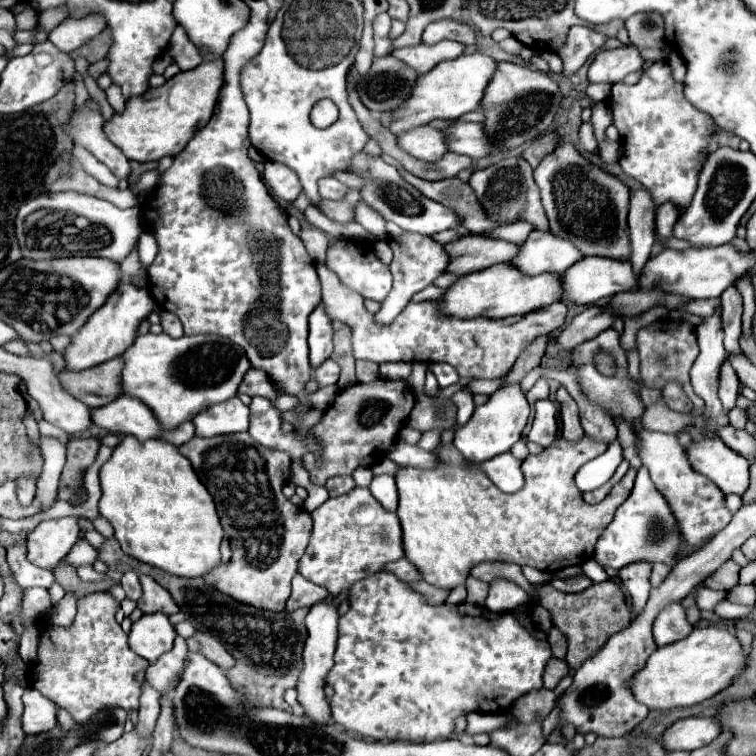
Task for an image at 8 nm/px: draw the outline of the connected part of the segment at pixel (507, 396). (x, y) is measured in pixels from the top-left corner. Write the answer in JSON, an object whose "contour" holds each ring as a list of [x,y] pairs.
{"contour":[[[508,385],[504,389],[498,389],[494,395],[490,395],[488,403],[476,407],[472,419],[466,425],[456,429],[454,447],[460,453],[466,453],[468,461],[488,461],[490,457],[506,453],[520,439],[522,429],[528,423],[528,415],[530,407],[524,393],[520,391],[520,385]]]}

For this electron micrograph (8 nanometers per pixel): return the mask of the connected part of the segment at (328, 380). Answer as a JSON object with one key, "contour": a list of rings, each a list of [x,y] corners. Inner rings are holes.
{"contour":[[[326,359],[326,361],[324,361],[320,367],[316,367],[314,373],[312,373],[312,377],[318,381],[320,387],[336,385],[338,375],[340,375],[340,367],[338,367],[338,363],[332,361],[332,359]]]}

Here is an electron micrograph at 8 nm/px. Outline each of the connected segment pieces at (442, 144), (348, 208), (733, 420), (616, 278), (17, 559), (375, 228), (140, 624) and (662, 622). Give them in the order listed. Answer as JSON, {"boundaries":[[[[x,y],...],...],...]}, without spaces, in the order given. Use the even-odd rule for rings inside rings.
{"boundaries":[[[[428,125],[416,127],[414,131],[408,131],[406,135],[400,135],[398,145],[406,153],[410,153],[410,155],[414,155],[414,157],[418,157],[422,161],[428,161],[428,163],[434,163],[444,153],[448,153],[444,133],[438,131],[438,129],[432,129]]],[[[348,189],[348,193],[346,193],[344,199],[340,199],[340,201],[326,201],[324,199],[318,205],[318,209],[328,219],[346,225],[346,223],[352,223],[354,221],[354,207],[356,207],[358,201],[360,201],[360,191],[358,189]]],[[[734,409],[734,411],[730,411],[730,425],[732,427],[738,427],[738,429],[744,429],[744,425],[746,425],[746,421],[748,421],[748,411],[746,409]]],[[[586,257],[586,259],[582,259],[582,263],[576,263],[574,267],[570,267],[570,271],[564,271],[562,283],[564,283],[562,301],[592,305],[592,303],[598,303],[600,299],[608,299],[616,293],[638,287],[640,273],[632,271],[630,261],[618,261],[618,259],[608,259],[608,257]]],[[[14,545],[8,549],[8,565],[10,565],[14,579],[18,581],[18,585],[22,589],[30,589],[30,587],[50,589],[52,583],[56,581],[52,571],[32,565],[24,555],[24,547],[20,547],[20,545]]],[[[358,203],[356,207],[356,221],[376,239],[384,239],[386,237],[386,221],[382,219],[382,215],[378,215],[374,209],[370,209],[366,203]]],[[[154,613],[154,615],[142,615],[128,633],[128,647],[154,663],[162,653],[172,649],[176,631],[166,615]]],[[[674,601],[664,607],[654,621],[654,641],[658,647],[684,639],[692,631],[692,625],[686,621],[682,601]]]]}

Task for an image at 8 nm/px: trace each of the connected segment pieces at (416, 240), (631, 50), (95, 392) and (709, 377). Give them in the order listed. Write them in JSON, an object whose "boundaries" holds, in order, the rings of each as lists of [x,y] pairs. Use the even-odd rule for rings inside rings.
{"boundaries":[[[[402,231],[402,235],[394,237],[388,235],[388,245],[394,251],[394,259],[390,263],[390,271],[394,275],[394,287],[390,291],[390,295],[382,301],[382,309],[376,313],[376,321],[378,323],[390,323],[394,321],[394,317],[408,305],[408,301],[412,299],[414,293],[422,291],[424,287],[432,285],[436,277],[444,275],[448,265],[450,265],[450,255],[446,253],[444,245],[434,241],[430,235],[420,235],[420,233],[410,233],[410,231]]],[[[620,47],[610,51],[600,51],[588,69],[590,83],[618,83],[628,73],[642,69],[644,59],[636,47]]],[[[118,357],[98,367],[92,367],[90,371],[80,371],[78,375],[70,375],[64,369],[58,373],[58,377],[62,379],[62,387],[66,387],[70,395],[86,403],[90,409],[96,409],[124,395],[122,369],[124,369],[124,359]]],[[[714,313],[710,317],[704,317],[704,321],[696,327],[696,337],[698,337],[698,347],[700,347],[700,355],[696,359],[696,363],[692,365],[692,371],[690,371],[690,377],[692,377],[692,387],[696,391],[696,395],[700,395],[706,403],[706,423],[704,427],[712,433],[716,433],[718,427],[722,427],[722,423],[728,423],[728,417],[722,413],[722,405],[720,405],[720,399],[718,399],[718,375],[720,375],[720,367],[722,363],[726,361],[728,353],[722,345],[722,339],[724,339],[724,333],[722,333],[722,325],[720,325],[720,313]]]]}

